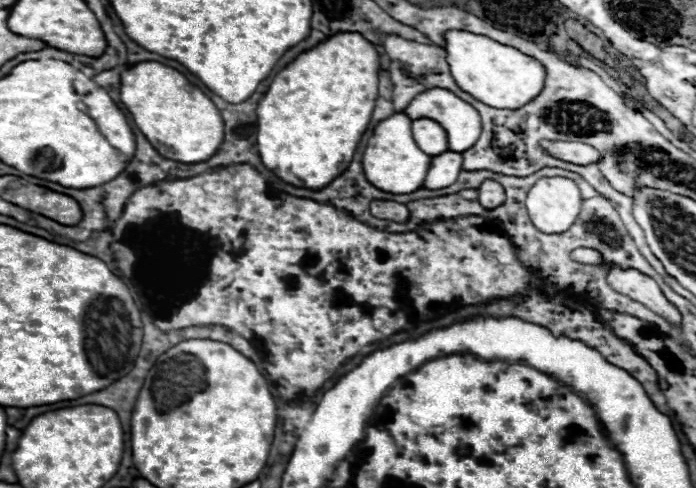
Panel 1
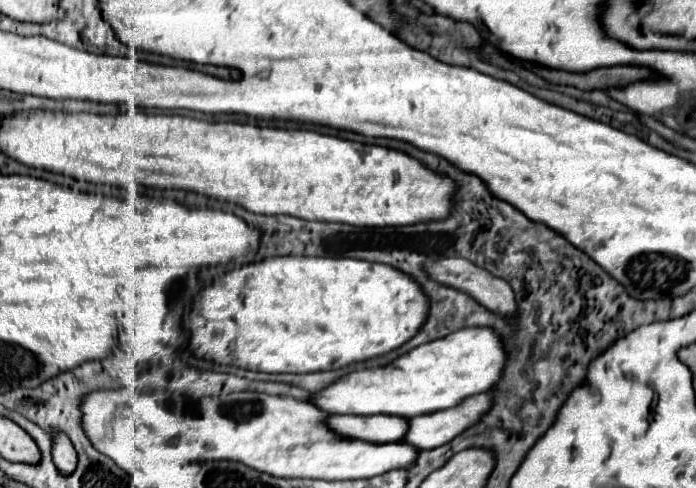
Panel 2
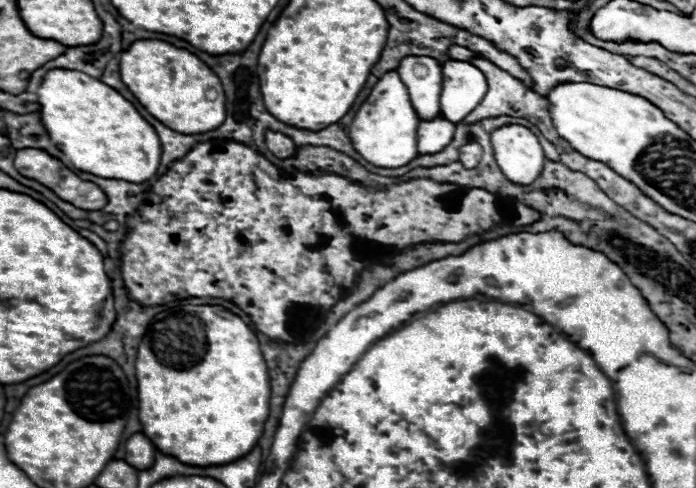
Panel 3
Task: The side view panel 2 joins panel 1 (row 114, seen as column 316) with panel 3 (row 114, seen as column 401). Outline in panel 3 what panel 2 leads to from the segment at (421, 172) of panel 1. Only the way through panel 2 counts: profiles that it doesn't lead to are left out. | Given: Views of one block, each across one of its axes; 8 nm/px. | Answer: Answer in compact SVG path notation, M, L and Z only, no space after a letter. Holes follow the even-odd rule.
M398 72L384 74L378 80L378 84L372 88L370 96L360 106L360 110L356 112L356 116L352 120L352 126L350 126L352 146L364 160L368 160L374 166L400 168L416 158L412 140L410 140L410 126L414 128L412 132L414 132L414 142L416 142L418 140L418 136L416 136L418 124L420 124L420 120L412 108L408 88L400 80Z

